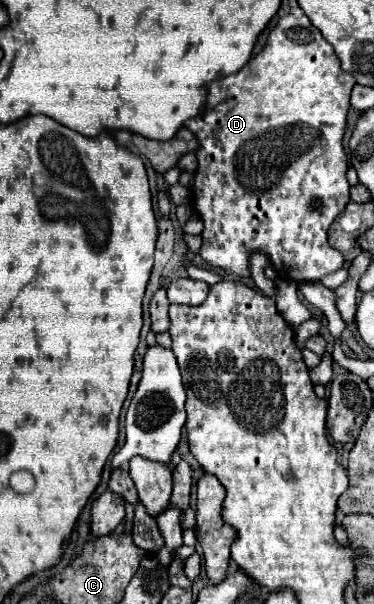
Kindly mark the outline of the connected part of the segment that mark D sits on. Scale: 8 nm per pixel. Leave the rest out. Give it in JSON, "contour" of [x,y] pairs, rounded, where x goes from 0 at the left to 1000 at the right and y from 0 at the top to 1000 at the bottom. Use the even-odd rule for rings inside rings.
{"contour":[[[757,26],[746,33],[746,40],[725,50],[725,60],[714,66],[714,76],[703,79],[698,89],[687,89],[682,96],[666,99],[666,106],[644,116],[644,119],[628,119],[628,123],[612,123],[602,126],[596,132],[575,132],[570,139],[559,139],[559,166],[553,166],[553,182],[527,192],[527,195],[511,195],[495,202],[495,209],[532,228],[532,238],[537,245],[527,248],[527,265],[532,265],[532,278],[521,285],[521,308],[516,308],[516,331],[521,331],[521,344],[527,344],[527,354],[543,361],[548,368],[548,377],[543,377],[543,404],[537,404],[537,427],[564,437],[570,444],[591,444],[602,450],[618,450],[618,454],[634,454],[634,457],[666,457],[666,424],[676,417],[703,417],[719,424],[719,430],[735,440],[735,450],[746,460],[757,464],[773,464],[773,467],[848,467],[858,457],[869,454],[885,454],[896,447],[906,447],[917,440],[917,424],[912,417],[901,417],[896,411],[880,407],[874,401],[874,381],[880,374],[890,371],[890,364],[917,351],[917,344],[928,341],[933,334],[933,301],[928,301],[928,258],[922,258],[922,248],[917,248],[917,222],[922,222],[922,209],[928,209],[928,182],[933,182],[933,156],[949,142],[949,129],[912,116],[912,106],[906,106],[906,96],[896,93],[885,73],[869,70],[869,63],[858,60],[858,53],[832,43],[832,33],[821,26]],[[837,331],[853,331],[864,338],[858,348],[837,348],[832,344],[832,334]]]}

